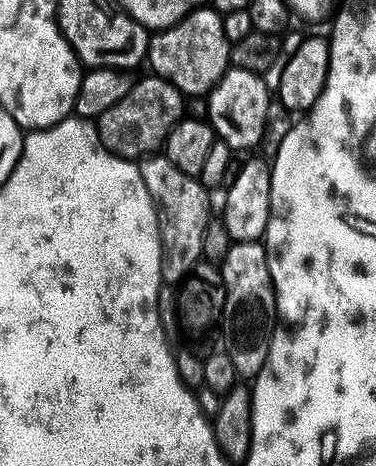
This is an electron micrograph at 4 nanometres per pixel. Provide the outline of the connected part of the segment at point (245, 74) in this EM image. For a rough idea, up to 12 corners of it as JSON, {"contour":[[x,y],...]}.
{"contour":[[234,66],[206,95],[233,150],[260,147],[273,103],[258,72]]}

